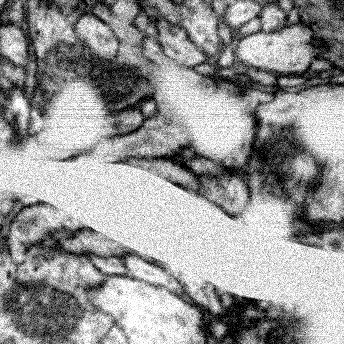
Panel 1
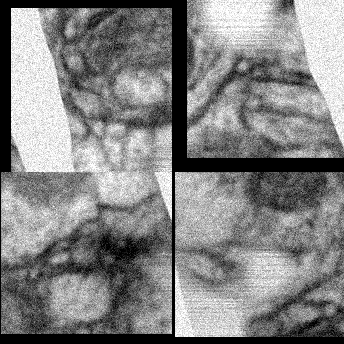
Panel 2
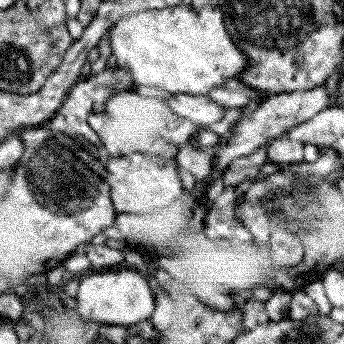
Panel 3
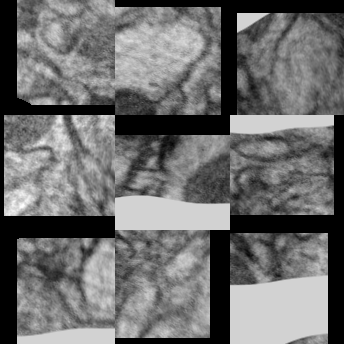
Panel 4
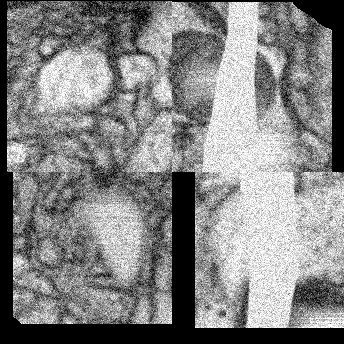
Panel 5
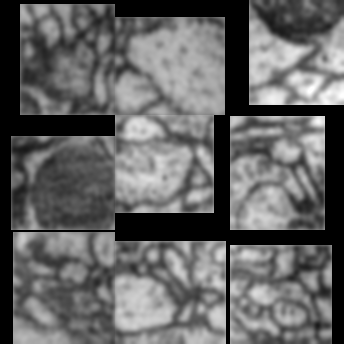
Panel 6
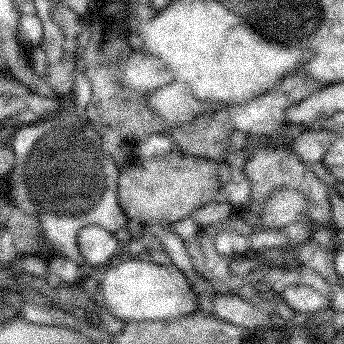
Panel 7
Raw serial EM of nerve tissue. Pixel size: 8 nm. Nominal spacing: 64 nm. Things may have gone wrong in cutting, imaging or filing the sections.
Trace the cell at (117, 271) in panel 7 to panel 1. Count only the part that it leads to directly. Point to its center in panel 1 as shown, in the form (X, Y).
(284, 52)

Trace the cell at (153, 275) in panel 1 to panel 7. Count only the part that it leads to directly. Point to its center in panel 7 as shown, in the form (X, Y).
(265, 117)

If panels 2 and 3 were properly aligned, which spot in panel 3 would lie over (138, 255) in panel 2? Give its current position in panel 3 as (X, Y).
(162, 259)

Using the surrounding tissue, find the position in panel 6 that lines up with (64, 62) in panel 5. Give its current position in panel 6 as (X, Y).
(116, 318)

